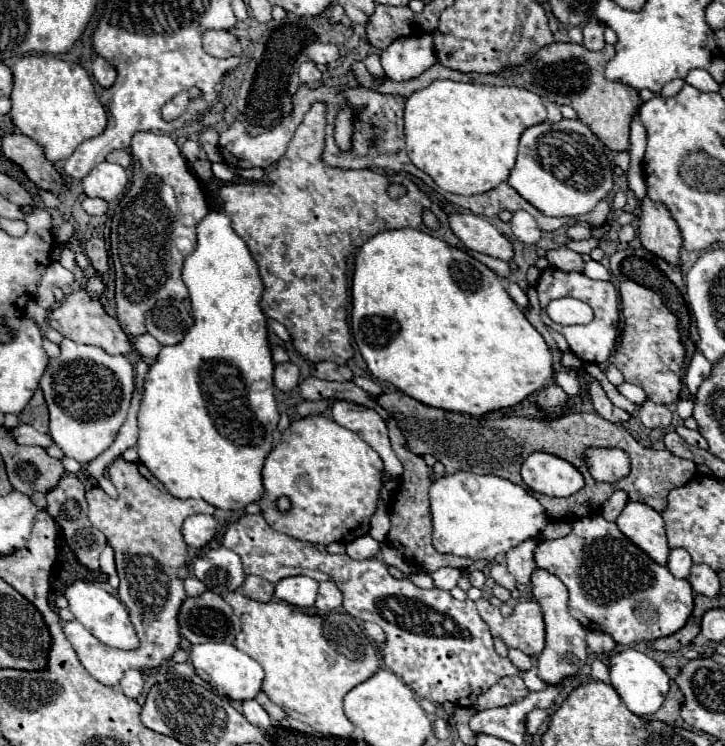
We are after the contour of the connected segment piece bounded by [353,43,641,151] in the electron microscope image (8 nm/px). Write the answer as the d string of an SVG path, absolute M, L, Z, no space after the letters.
M573 43L573 55L569 59L557 61L557 63L543 63L541 59L537 59L539 53L531 59L527 59L523 65L515 65L515 67L507 67L503 69L499 75L479 75L479 73L459 73L455 69L443 67L441 63L435 63L433 67L429 67L425 73L421 73L421 77L415 77L413 81L393 81L389 77L385 79L377 79L373 77L365 65L361 61L353 63L353 71L355 77L359 81L359 85L381 91L381 93L391 93L391 95L403 95L409 97L413 91L419 91L423 87L427 87L429 83L433 83L435 79L451 79L451 81L465 81L465 83L493 83L493 85L515 85L515 87L523 87L529 89L537 95L541 95L547 101L553 101L557 105L569 105L577 111L579 119L597 135L597 139L611 151L629 151L629 123L633 119L633 115L637 113L641 99L639 93L627 85L621 83L613 83L607 81L603 77L603 69L605 69L605 55L603 51L587 51L583 45L575 45Z

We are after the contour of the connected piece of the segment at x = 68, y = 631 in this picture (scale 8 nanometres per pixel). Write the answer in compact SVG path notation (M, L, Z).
M117 457L117 461L113 461L107 471L119 497L111 499L101 487L89 489L85 495L89 503L89 521L107 537L107 545L115 551L117 575L121 579L121 585L117 589L121 603L129 613L143 615L143 635L139 635L141 643L135 651L105 647L79 621L63 623L63 631L83 667L97 681L113 687L121 681L125 669L155 669L171 659L173 653L181 647L177 613L181 609L181 601L185 601L187 597L183 581L189 575L187 545L181 535L181 525L189 515L195 513L213 515L215 507L205 503L203 499L181 501L173 497L161 485L161 481L157 481L139 461L129 463L123 457Z

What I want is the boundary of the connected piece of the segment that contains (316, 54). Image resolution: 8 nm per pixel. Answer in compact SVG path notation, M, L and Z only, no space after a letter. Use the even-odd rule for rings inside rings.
M311 43L307 49L305 49L307 57L313 61L313 63L333 63L339 59L339 47L333 45L333 43Z

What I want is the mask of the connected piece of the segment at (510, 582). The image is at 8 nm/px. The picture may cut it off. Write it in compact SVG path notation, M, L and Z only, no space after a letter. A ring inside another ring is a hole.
M493 563L489 575L495 579L497 585L503 585L503 587L509 589L509 591L515 589L515 579L513 579L513 575L507 571L505 565L501 565L501 563Z

